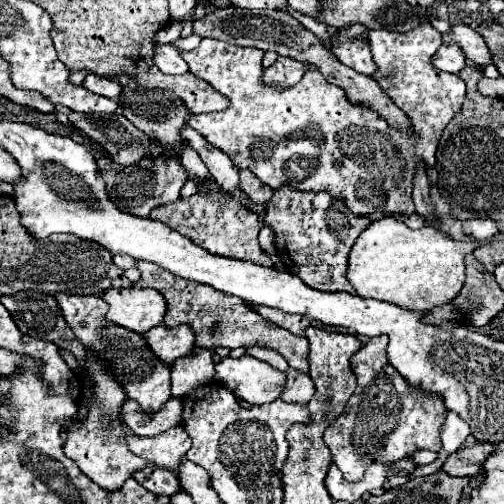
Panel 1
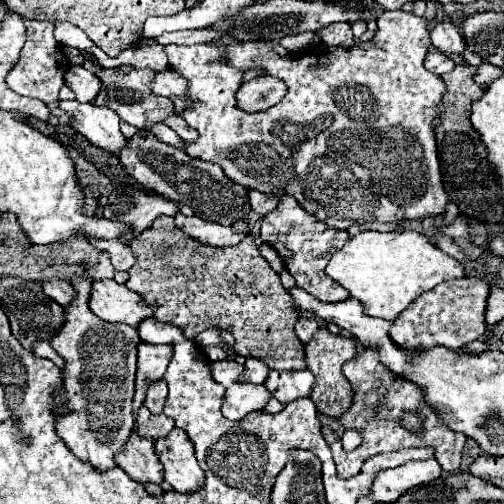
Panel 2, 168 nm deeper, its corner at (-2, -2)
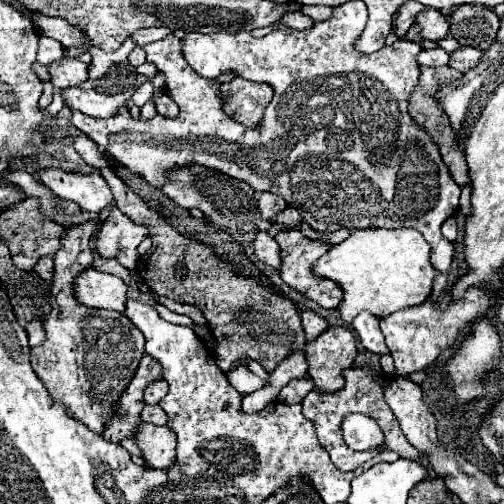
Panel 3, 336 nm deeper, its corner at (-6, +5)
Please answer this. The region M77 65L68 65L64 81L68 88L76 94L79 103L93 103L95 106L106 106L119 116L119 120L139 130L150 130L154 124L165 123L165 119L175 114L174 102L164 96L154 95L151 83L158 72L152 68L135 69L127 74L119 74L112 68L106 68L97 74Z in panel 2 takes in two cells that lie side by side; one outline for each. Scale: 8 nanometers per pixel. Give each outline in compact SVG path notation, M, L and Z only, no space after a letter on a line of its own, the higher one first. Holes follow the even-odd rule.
M68 65L64 74L64 81L68 88L76 94L76 99L79 103L93 103L95 96L98 96L102 90L102 81L97 74L90 72L77 65L73 67Z
M106 68L97 73L102 81L102 90L95 96L95 106L106 106L119 116L119 120L136 127L139 130L150 130L154 124L165 123L165 119L175 114L174 102L164 96L154 95L151 83L158 72L152 68L135 69L127 74L119 74L112 68Z

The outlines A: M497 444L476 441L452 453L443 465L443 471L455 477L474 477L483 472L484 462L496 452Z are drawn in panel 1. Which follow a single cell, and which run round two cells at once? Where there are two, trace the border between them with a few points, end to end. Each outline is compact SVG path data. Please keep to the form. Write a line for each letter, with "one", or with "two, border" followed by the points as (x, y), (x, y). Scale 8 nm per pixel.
A: one

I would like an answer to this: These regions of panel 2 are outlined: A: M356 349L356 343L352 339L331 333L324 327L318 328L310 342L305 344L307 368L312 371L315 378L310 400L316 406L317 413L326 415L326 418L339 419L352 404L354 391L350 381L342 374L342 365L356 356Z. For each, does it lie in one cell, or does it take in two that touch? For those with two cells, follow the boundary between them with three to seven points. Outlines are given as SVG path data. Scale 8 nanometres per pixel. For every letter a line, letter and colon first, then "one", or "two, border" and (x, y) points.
A: one

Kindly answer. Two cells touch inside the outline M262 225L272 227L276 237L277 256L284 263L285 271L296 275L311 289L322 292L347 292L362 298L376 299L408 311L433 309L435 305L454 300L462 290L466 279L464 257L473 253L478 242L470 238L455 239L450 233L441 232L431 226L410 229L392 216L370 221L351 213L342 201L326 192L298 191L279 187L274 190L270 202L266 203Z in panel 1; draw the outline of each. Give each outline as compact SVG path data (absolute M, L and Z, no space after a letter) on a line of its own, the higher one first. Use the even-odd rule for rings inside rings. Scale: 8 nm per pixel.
M279 187L266 203L262 225L272 227L277 256L285 271L296 275L311 289L322 292L355 294L346 279L348 253L370 220L351 213L342 201L326 192L298 191Z
M392 216L372 221L354 241L348 253L346 279L355 295L376 299L408 311L433 309L454 300L466 279L464 257L473 253L478 242L455 239L450 233L431 226L410 229Z

